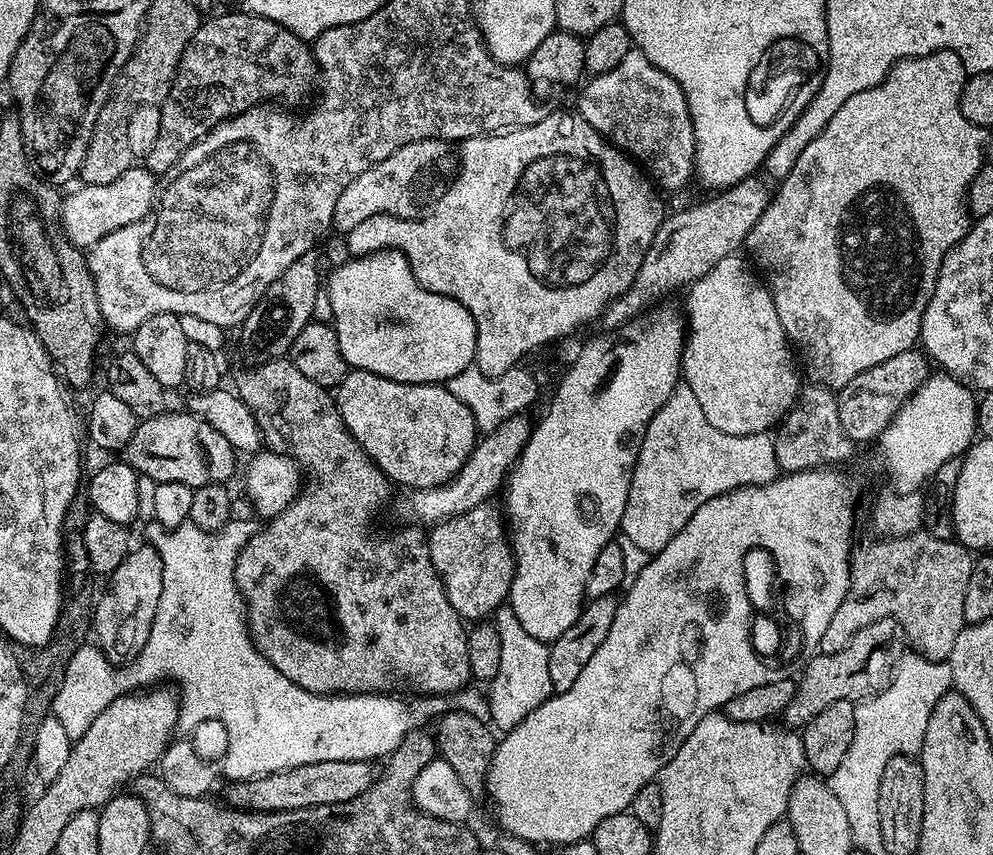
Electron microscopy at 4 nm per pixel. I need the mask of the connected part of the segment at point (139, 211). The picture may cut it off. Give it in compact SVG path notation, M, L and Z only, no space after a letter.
M133 166L126 170L126 174L118 174L114 182L84 184L77 192L65 195L60 205L60 227L74 248L87 250L106 238L106 234L122 230L122 226L130 226L148 215L157 195L157 177L143 166Z

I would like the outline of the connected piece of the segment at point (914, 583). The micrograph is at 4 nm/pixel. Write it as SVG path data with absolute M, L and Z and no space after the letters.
M927 530L915 532L912 536L897 536L895 538L872 538L869 544L857 543L852 549L852 569L850 570L850 578L848 579L848 593L846 598L836 610L834 616L830 618L830 626L826 626L825 632L822 634L822 642L819 646L819 651L823 655L838 654L838 650L842 650L850 642L850 638L858 630L862 630L866 626L870 626L870 622L878 622L879 620L895 620L899 631L906 639L912 643L911 651L919 654L927 660L947 661L949 654L954 650L954 638L958 638L958 634L966 627L964 623L964 615L962 614L962 605L966 599L966 582L970 582L970 570L974 556L969 549L955 539L949 538L943 540L932 535Z

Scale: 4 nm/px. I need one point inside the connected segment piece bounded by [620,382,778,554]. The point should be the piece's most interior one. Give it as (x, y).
(683, 463)

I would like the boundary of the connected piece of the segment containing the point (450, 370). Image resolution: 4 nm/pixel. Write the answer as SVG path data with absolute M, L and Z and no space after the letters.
M377 250L371 252L369 256L354 256L345 259L345 261L345 264L338 265L329 276L327 273L326 287L333 311L331 323L336 329L338 346L342 350L342 358L348 363L349 369L361 368L367 372L378 374L382 378L390 378L394 382L402 382L403 384L443 385L445 381L454 378L456 374L462 373L464 369L474 364L476 359L476 327L474 326L474 320L470 318L467 310L457 303L456 300L450 299L448 296L442 296L437 292L430 292L421 287L410 270L408 259L403 254L395 250Z

